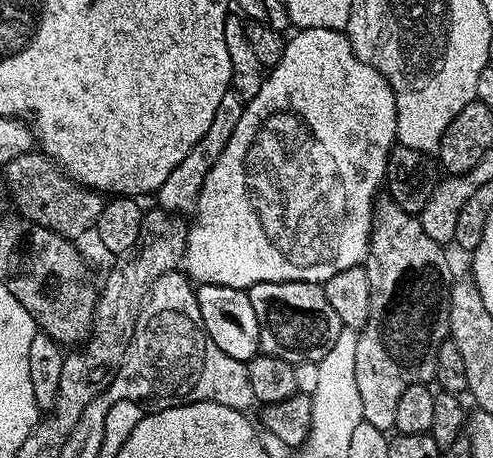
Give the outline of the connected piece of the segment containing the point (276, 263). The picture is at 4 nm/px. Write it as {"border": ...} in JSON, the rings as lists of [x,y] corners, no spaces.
{"border":[[[302,27],[294,30],[292,34],[288,36],[285,48],[283,49],[283,57],[279,57],[279,65],[268,68],[265,80],[263,81],[263,89],[259,89],[259,93],[255,93],[255,97],[245,103],[243,113],[239,117],[239,125],[235,125],[235,133],[231,133],[231,137],[227,141],[227,149],[223,149],[223,153],[219,153],[219,161],[215,161],[215,165],[211,165],[211,173],[207,173],[207,181],[203,181],[203,189],[199,193],[197,209],[192,212],[191,222],[187,227],[185,258],[183,260],[184,274],[188,275],[190,280],[197,285],[210,283],[211,285],[227,285],[228,287],[239,287],[242,289],[254,287],[256,283],[278,283],[279,281],[303,281],[304,283],[319,283],[323,285],[331,277],[343,273],[343,269],[351,269],[352,267],[364,264],[369,254],[369,238],[373,232],[375,204],[379,199],[377,190],[379,190],[380,187],[382,190],[383,184],[386,182],[389,173],[389,154],[392,153],[396,143],[397,110],[395,109],[395,93],[391,89],[391,85],[371,64],[359,61],[359,57],[355,55],[355,49],[351,45],[348,34],[346,34],[345,31],[336,31],[335,29],[311,29],[310,27]]]}

